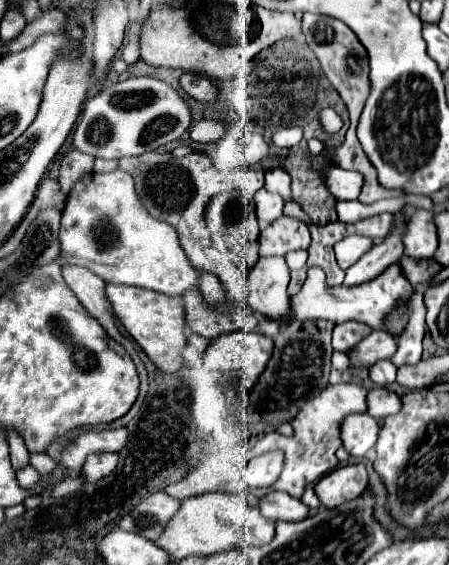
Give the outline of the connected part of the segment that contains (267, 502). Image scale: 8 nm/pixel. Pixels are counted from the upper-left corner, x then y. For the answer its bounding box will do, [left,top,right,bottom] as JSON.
[259,490,309,522]

